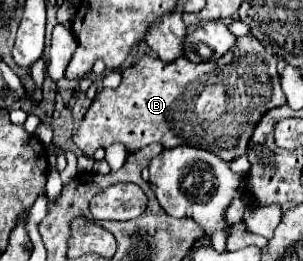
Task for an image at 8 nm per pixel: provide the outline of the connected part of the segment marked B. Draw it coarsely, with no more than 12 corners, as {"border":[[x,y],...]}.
{"border":[[252,34],[222,58],[142,56],[72,142],[232,162],[284,104]]}

